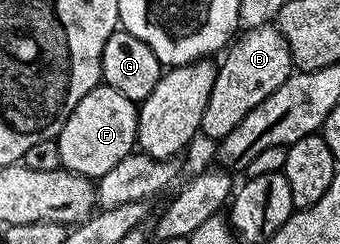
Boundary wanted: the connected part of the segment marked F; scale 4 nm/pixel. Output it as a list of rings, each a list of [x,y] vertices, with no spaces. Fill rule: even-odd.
[[[99,84],[92,92],[88,92],[88,96],[84,96],[84,100],[80,100],[80,104],[76,104],[76,108],[68,116],[56,141],[60,148],[60,160],[65,169],[71,170],[74,174],[83,174],[91,180],[97,180],[103,178],[108,172],[112,172],[112,168],[116,168],[120,160],[124,160],[132,153],[136,146],[137,136],[138,106],[130,102],[128,96],[116,92],[116,88]]]

